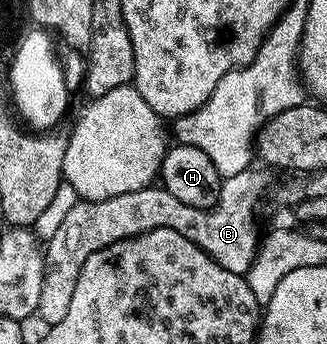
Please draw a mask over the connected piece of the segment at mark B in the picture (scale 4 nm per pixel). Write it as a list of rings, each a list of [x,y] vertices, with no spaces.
[[[250,170],[222,179],[221,193],[217,205],[213,208],[187,206],[187,202],[179,202],[175,194],[160,186],[150,186],[136,190],[135,193],[107,198],[105,201],[81,200],[73,210],[68,211],[67,218],[60,223],[59,230],[44,249],[45,277],[43,290],[39,290],[36,315],[41,316],[42,325],[45,326],[63,322],[63,317],[67,315],[67,310],[71,306],[71,294],[83,270],[83,262],[87,262],[91,254],[115,242],[130,240],[132,236],[156,228],[170,228],[183,234],[183,238],[193,240],[212,260],[219,262],[223,270],[231,270],[235,274],[245,276],[251,262],[257,257],[259,232],[257,236],[253,211],[256,210],[264,192],[264,174]]]

